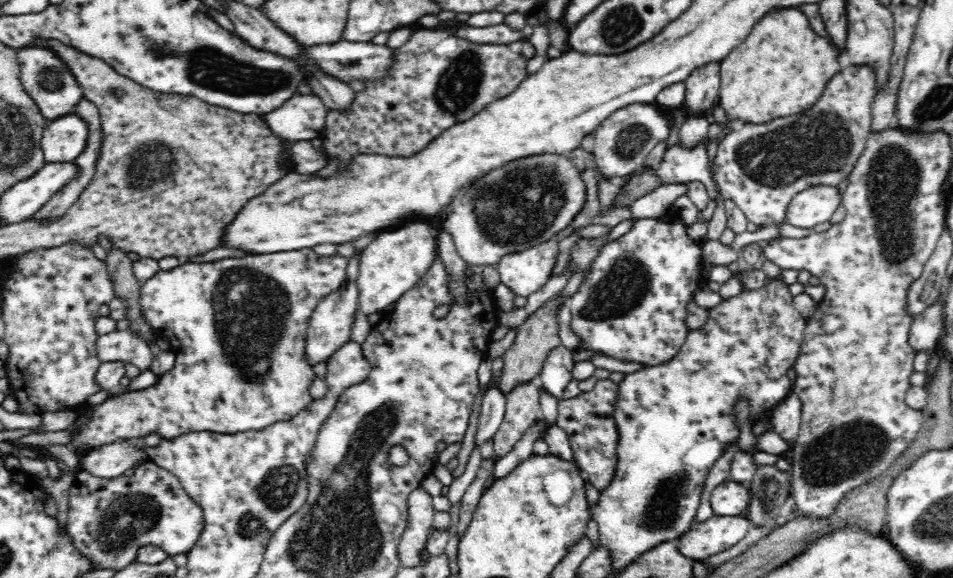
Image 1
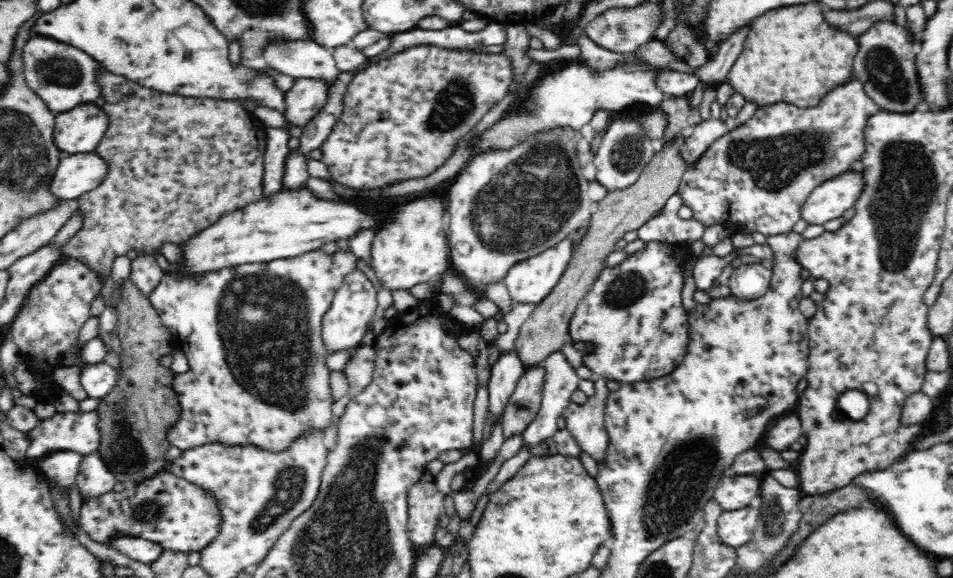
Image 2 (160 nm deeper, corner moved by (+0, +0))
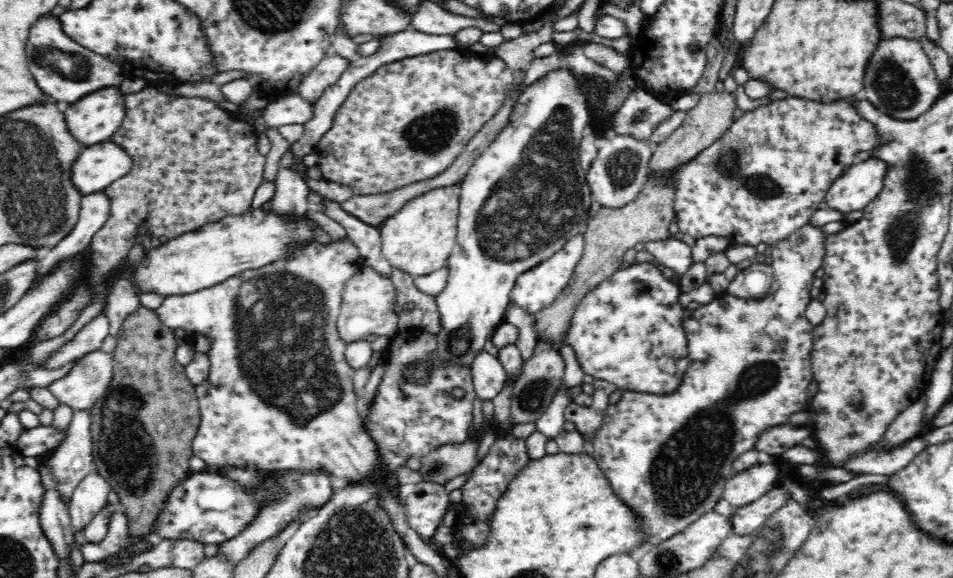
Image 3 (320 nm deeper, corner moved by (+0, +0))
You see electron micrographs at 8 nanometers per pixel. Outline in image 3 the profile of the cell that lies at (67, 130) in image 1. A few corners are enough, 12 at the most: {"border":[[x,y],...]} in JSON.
{"border":[[120,84],[70,103],[70,134],[86,146],[111,139],[126,114]]}

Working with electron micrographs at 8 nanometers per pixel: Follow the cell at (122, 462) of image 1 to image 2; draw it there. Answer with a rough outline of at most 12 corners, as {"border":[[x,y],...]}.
{"border":[[99,454],[85,455],[76,484],[85,503],[112,491],[116,479]]}

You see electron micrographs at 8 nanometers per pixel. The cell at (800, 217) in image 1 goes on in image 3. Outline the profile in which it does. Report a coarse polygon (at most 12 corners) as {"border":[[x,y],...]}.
{"border":[[875,156],[849,166],[824,201],[863,210],[881,193],[888,163]]}

